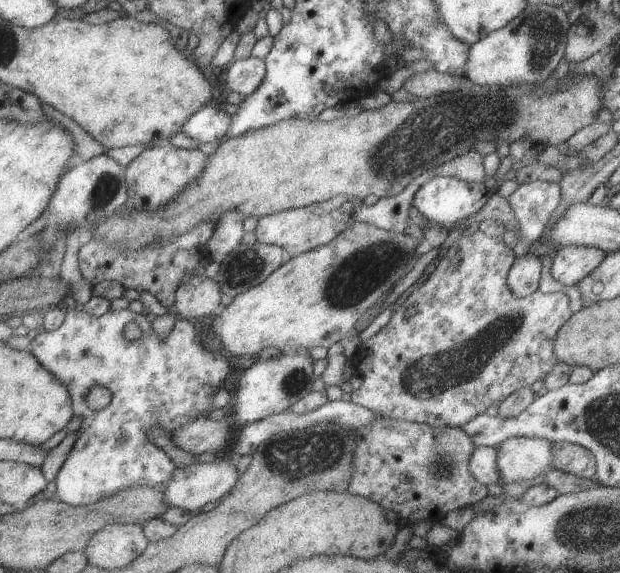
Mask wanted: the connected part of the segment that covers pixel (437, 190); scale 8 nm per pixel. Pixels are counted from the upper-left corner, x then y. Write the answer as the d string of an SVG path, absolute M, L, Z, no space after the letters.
M435 176L414 193L412 206L430 222L451 225L474 215L486 203L489 194L483 183L466 182L454 177Z

